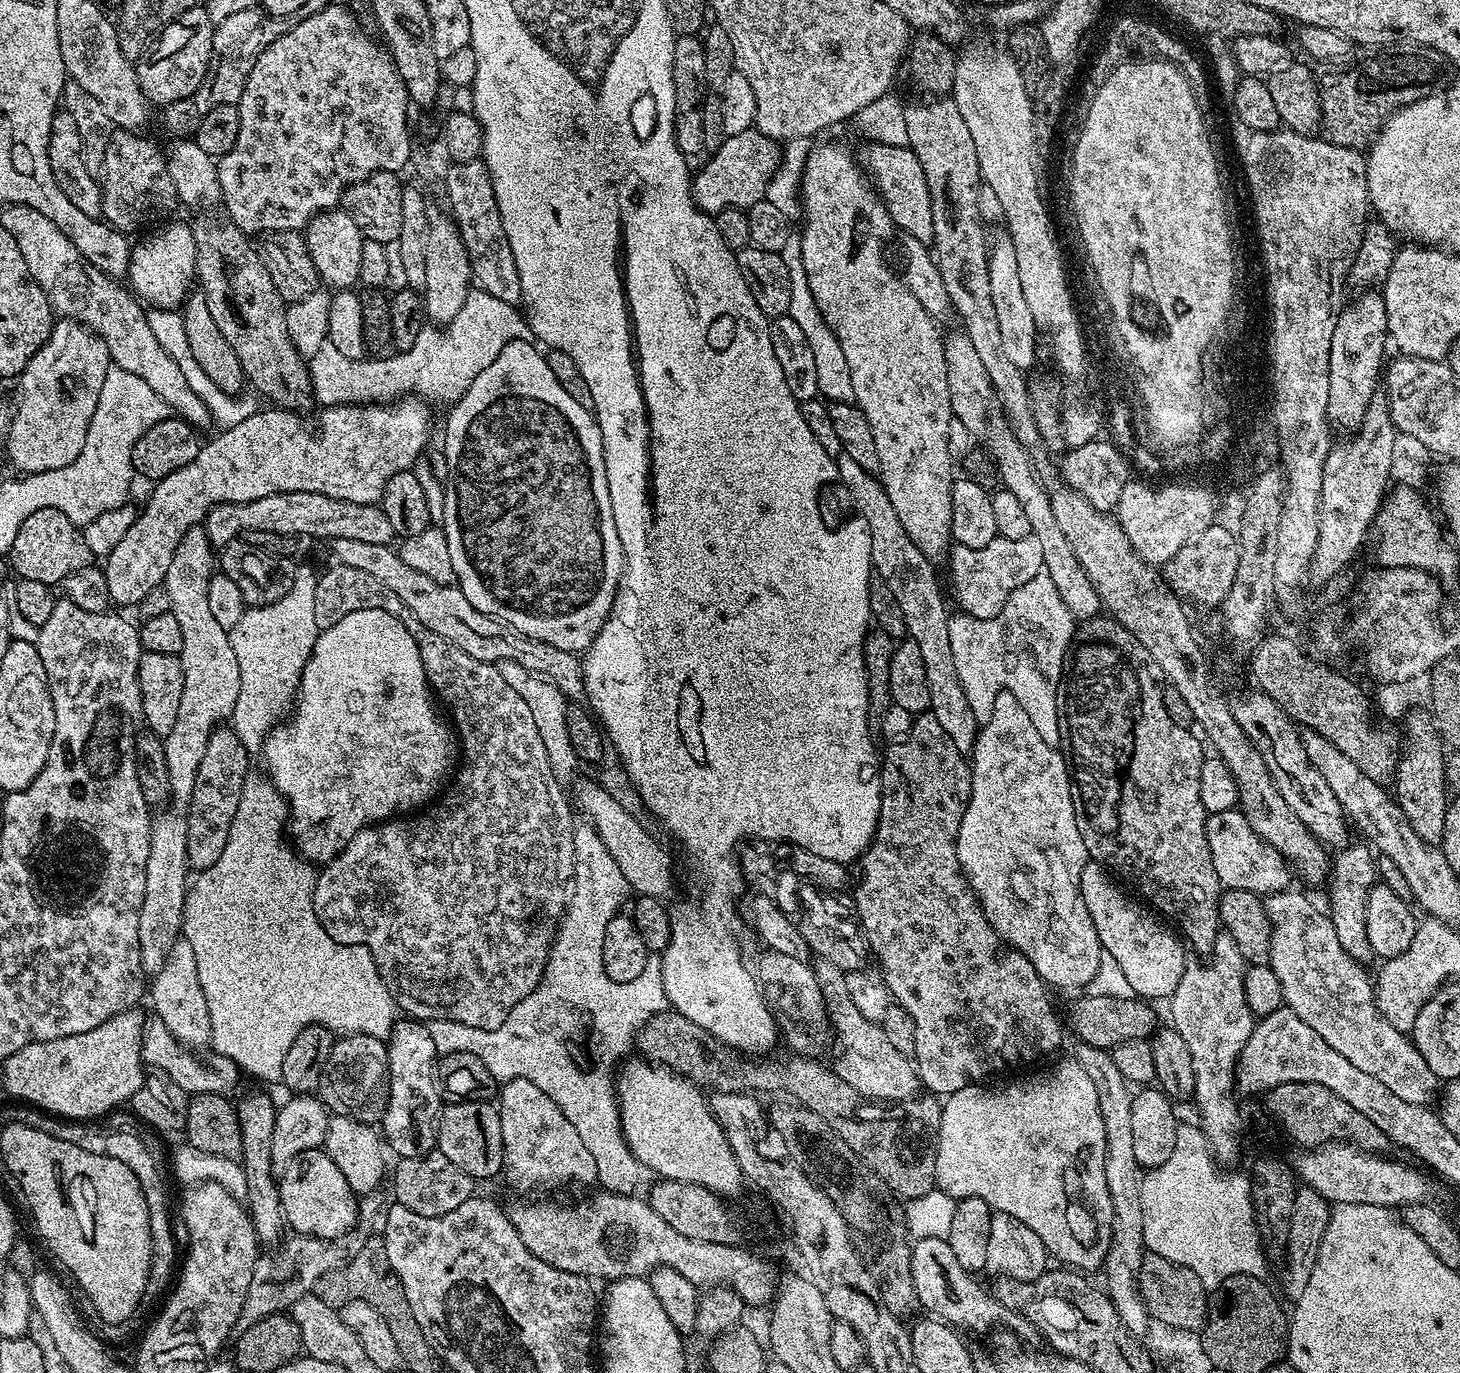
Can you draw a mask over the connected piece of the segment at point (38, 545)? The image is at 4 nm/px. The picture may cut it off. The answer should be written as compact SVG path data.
M47 508L34 510L34 514L30 514L30 518L18 526L18 534L14 534L14 542L9 547L6 560L19 579L56 586L70 574L93 563L94 557L77 524L70 522L62 510Z

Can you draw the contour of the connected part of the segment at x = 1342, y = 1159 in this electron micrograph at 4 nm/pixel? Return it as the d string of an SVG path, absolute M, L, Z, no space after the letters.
M1335 1142L1299 1154L1301 1156L1294 1163L1297 1177L1333 1205L1365 1204L1400 1210L1409 1204L1423 1204L1429 1199L1427 1178L1400 1160L1387 1160L1387 1155L1363 1152L1352 1144Z

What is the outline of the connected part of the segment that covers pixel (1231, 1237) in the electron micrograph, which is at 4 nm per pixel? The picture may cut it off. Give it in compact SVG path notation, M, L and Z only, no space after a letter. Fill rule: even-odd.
M1181 1123L1178 1127L1178 1138L1174 1142L1174 1154L1162 1162L1162 1166L1151 1169L1140 1181L1140 1201L1142 1202L1142 1234L1144 1235L1145 1249L1153 1256L1161 1256L1175 1264L1186 1266L1198 1274L1198 1278L1204 1284L1205 1288L1215 1290L1220 1284L1231 1276L1259 1276L1263 1277L1264 1260L1266 1253L1260 1243L1260 1231L1256 1229L1256 1211L1252 1205L1252 1182L1247 1175L1239 1176L1238 1173L1228 1170L1221 1170L1216 1161L1213 1160L1211 1152L1208 1151L1208 1139L1200 1131L1195 1123Z

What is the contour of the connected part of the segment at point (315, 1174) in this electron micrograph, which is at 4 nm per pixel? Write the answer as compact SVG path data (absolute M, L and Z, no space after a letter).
M323 1147L299 1152L289 1164L284 1165L278 1183L280 1208L284 1212L287 1227L293 1233L333 1240L357 1227L358 1197L350 1190L350 1182L346 1182L342 1170L338 1170L334 1160L324 1153Z

